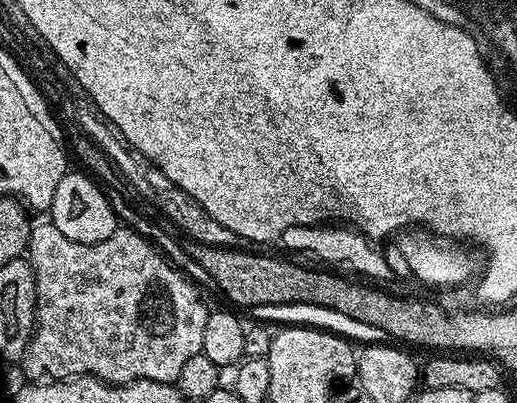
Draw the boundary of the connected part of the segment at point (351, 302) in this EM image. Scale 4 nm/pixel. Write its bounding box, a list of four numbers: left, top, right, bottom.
[190,244,416,347]

